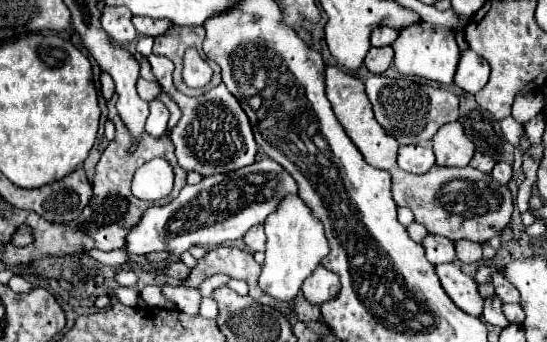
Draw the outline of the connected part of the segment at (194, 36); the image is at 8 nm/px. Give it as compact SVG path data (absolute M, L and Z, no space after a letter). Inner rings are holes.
M172 27L168 33L156 37L152 48L153 54L160 54L174 61L176 65L176 87L178 91L190 91L190 87L182 79L182 57L186 49L202 47L204 29L202 27Z

